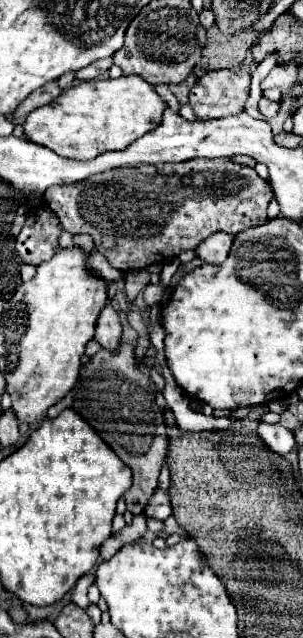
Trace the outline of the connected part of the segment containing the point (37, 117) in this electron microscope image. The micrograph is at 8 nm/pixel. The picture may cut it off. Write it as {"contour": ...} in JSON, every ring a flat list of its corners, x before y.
{"contour":[[123,75,119,79,79,81,65,89,55,101,29,113,25,133,33,143,53,149,57,155,69,159,93,159,103,151,121,151,135,139,155,129,167,103,159,97,155,87,137,75]]}

